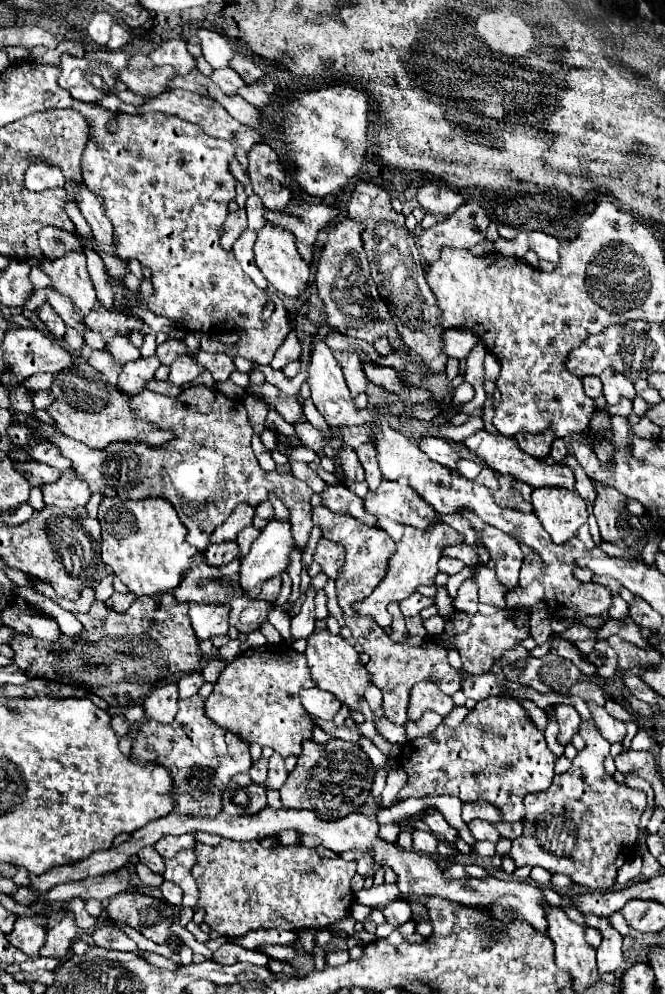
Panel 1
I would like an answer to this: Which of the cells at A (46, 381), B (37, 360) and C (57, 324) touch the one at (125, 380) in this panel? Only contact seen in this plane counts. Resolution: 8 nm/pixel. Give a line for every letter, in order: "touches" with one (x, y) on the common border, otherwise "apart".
A: apart
B: apart
C: apart

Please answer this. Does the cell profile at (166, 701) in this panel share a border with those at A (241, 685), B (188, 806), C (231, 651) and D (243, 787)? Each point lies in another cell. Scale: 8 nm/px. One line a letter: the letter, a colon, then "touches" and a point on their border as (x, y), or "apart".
A: apart
B: touches (171, 720)
C: apart
D: apart

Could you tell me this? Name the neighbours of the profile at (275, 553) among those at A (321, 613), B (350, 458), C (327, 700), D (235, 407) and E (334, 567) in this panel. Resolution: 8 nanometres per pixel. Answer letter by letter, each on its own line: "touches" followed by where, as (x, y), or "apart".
A: apart
B: apart
C: apart
D: touches (292, 534)
E: apart

